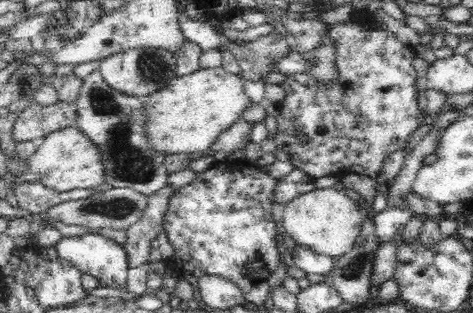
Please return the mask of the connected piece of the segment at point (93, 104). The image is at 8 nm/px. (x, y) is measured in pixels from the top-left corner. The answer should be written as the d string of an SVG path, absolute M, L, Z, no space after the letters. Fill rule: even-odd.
M94 71L80 82L75 100L75 128L80 130L98 149L98 163L102 165L102 183L116 188L137 190L147 199L160 192L166 185L165 156L156 153L143 133L143 97L130 96L112 88L101 75Z

